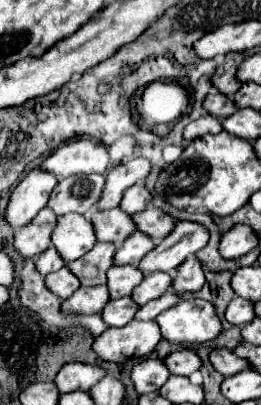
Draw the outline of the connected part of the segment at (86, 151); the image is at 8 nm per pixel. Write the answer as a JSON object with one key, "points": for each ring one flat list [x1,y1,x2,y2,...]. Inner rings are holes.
{"points":[[80,139,62,145,50,157,40,163,40,169,52,173,58,179,76,173,106,173,108,171,108,149,104,143,96,143,90,139]]}

